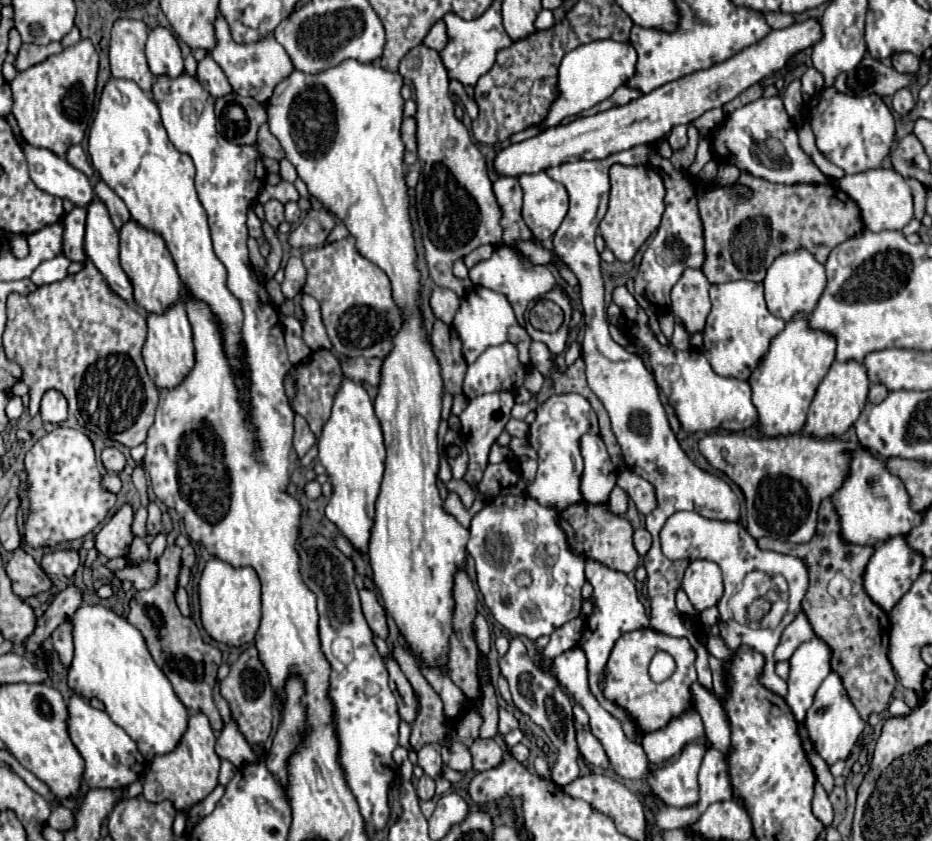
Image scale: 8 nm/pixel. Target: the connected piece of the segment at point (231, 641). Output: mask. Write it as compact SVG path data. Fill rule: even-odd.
M210 559L204 565L198 583L198 597L202 625L214 641L230 647L242 647L254 641L254 635L260 625L260 581L254 569L236 569L220 559Z

